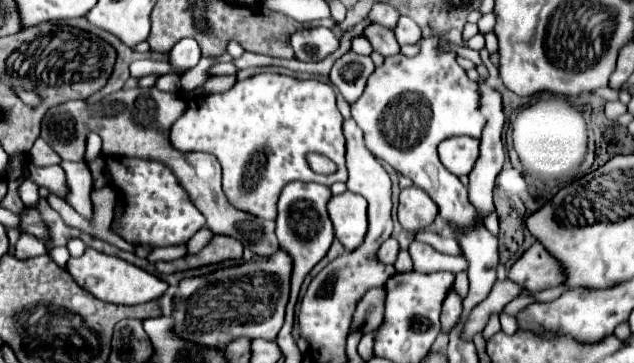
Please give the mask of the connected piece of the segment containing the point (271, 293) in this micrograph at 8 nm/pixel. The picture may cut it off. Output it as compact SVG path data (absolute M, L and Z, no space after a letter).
M277 251L269 259L255 257L249 263L219 269L211 275L183 279L173 301L175 331L187 341L209 347L225 347L237 337L275 339L285 317L289 277L291 259L285 251Z

